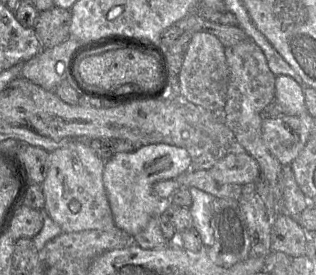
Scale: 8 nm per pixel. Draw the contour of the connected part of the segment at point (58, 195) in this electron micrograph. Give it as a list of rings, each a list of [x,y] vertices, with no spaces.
[[[69,140],[50,152],[49,170],[41,184],[45,196],[43,212],[66,233],[115,229],[103,183],[105,161],[95,154],[88,141],[90,140]]]

